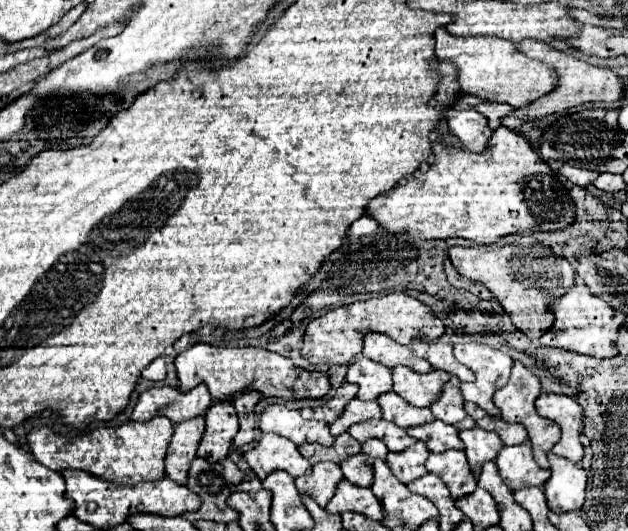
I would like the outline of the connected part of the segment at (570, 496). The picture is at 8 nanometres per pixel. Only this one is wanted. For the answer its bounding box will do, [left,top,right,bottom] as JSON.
[544,451,588,513]

